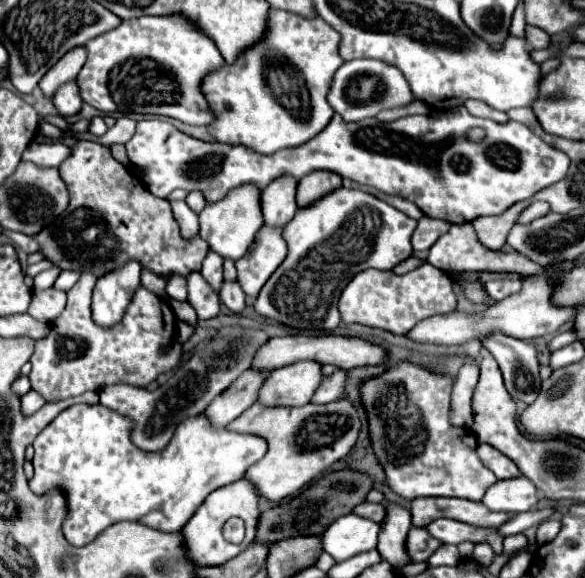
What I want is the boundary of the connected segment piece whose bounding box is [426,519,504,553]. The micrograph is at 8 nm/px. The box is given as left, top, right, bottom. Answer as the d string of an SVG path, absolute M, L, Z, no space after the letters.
M436 519L426 529L436 539L440 539L442 543L452 543L452 545L460 545L464 541L470 541L474 545L488 543L496 553L502 551L504 537L498 535L498 529L472 527L472 525L466 525L466 523L460 523L460 521L452 521L452 519Z

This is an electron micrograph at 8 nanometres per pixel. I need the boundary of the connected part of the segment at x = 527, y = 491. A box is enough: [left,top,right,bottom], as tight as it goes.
[482,477,540,515]

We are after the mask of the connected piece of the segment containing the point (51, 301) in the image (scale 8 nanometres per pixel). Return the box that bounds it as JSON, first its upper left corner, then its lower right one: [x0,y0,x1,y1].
[28,287,66,321]

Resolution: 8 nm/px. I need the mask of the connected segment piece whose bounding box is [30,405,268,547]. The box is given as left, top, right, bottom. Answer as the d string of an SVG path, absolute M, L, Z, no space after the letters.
M72 405L34 439L32 447L36 455L32 461L34 477L30 481L30 489L36 495L46 495L52 489L64 493L68 513L62 530L70 544L84 546L118 521L138 521L160 531L180 531L212 491L242 479L248 467L264 457L268 449L266 441L258 435L244 435L228 431L226 427L216 429L210 419L200 413L180 421L168 447L162 453L146 455L146 463L142 463L142 451L130 441L132 427L132 419L122 417L104 405Z

